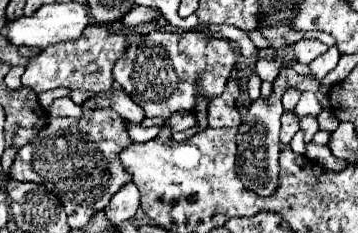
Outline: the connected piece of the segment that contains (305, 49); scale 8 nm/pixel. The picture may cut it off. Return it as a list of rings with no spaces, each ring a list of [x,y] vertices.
[[[299,40],[297,44],[293,44],[293,52],[295,52],[297,62],[311,64],[317,56],[327,52],[327,46],[321,44],[319,40]]]

